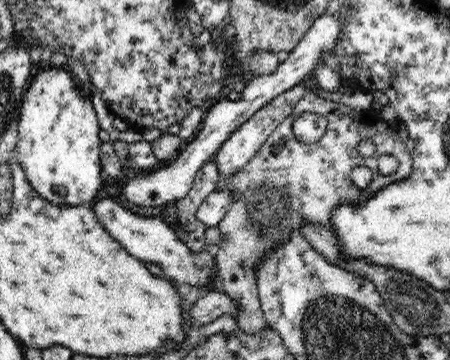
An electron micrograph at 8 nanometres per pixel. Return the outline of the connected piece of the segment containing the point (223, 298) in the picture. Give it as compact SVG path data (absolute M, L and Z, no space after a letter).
M221 290L203 294L203 297L194 302L191 310L191 322L194 326L210 324L213 320L220 318L222 314L232 317L240 311L240 303L223 294Z

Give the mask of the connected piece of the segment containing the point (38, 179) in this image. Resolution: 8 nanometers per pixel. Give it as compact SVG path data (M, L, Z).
M54 65L38 67L22 97L18 119L17 151L19 164L30 185L42 198L58 205L88 206L101 189L104 173L101 165L100 124L91 97L76 85L74 77Z

